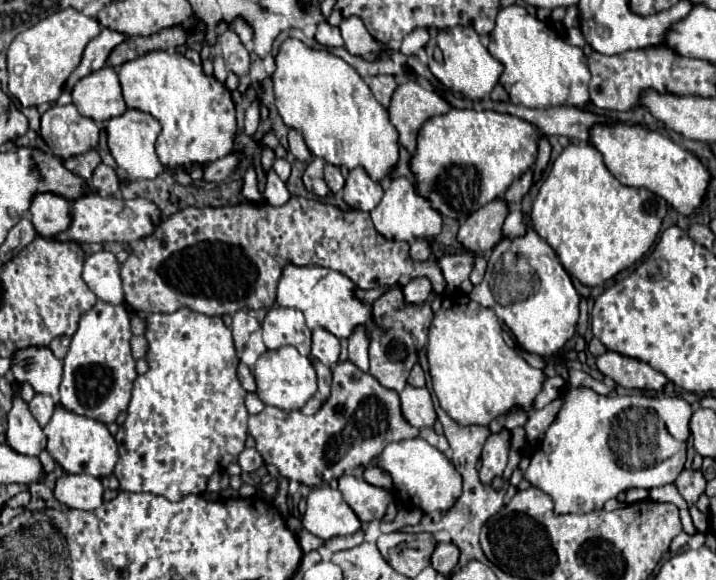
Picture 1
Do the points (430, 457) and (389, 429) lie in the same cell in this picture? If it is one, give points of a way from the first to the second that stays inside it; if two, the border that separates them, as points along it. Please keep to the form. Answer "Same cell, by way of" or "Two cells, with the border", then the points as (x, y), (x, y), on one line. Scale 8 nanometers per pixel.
Two cells, with the border (376, 462), (378, 458), (381, 456), (383, 449), (389, 443), (404, 441), (407, 439), (414, 439), (415, 437), (420, 436)

